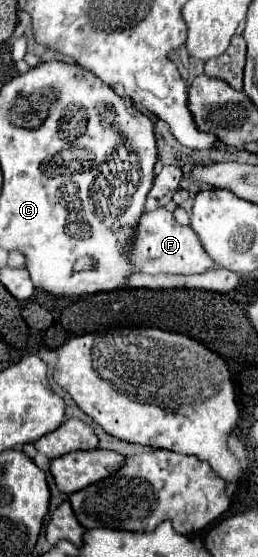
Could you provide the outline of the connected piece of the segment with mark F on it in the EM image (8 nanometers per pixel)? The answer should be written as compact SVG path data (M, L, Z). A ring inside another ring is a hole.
M166 209L144 213L136 229L136 241L130 251L130 261L142 273L172 273L172 275L200 275L216 269L216 263L206 255L198 235L192 227L180 225L174 215Z

